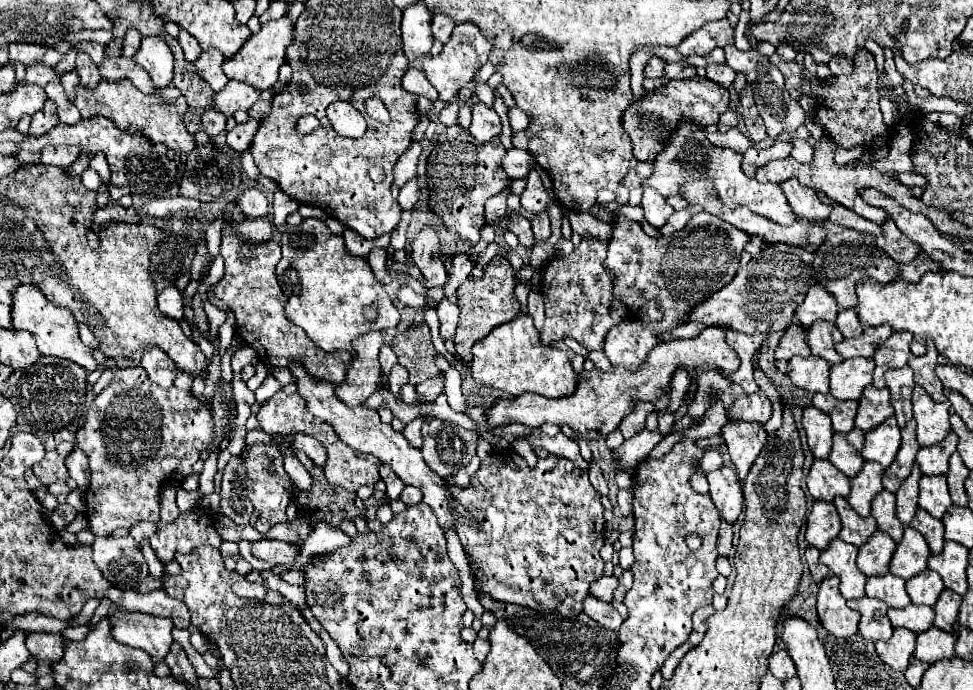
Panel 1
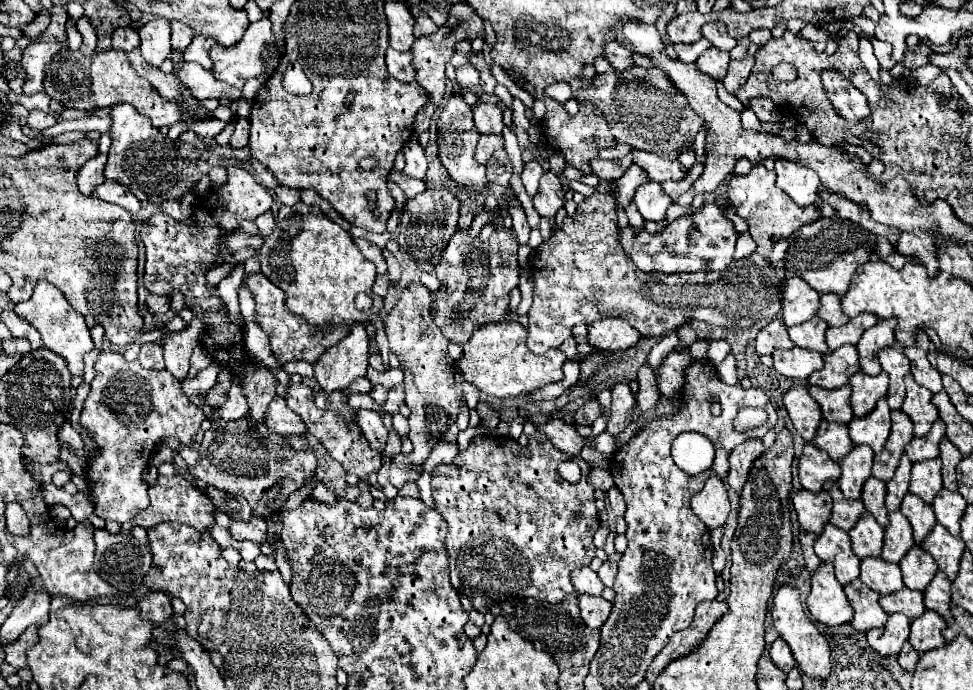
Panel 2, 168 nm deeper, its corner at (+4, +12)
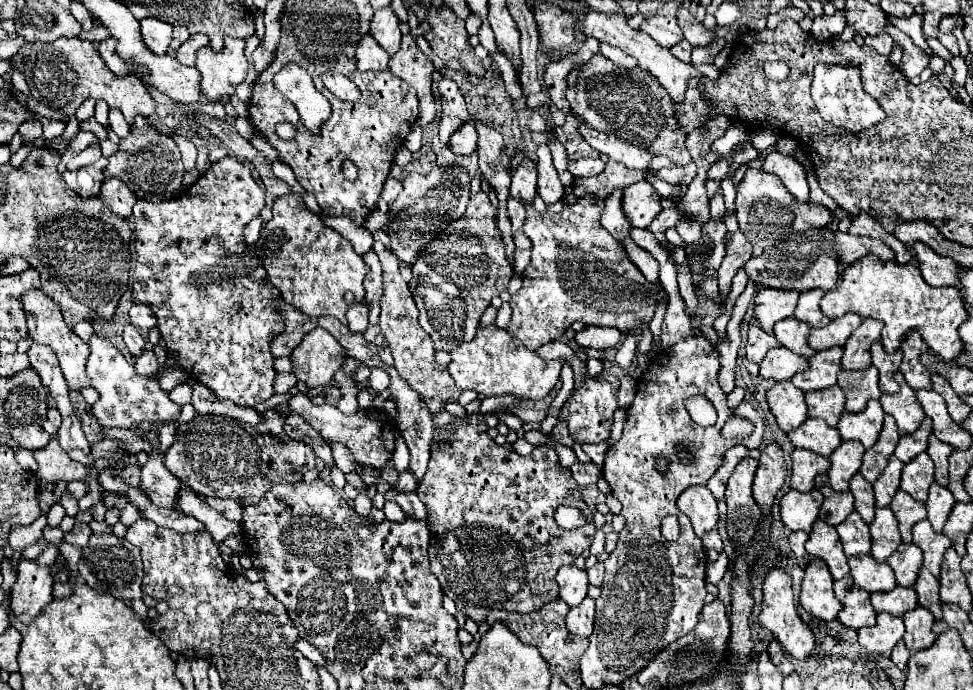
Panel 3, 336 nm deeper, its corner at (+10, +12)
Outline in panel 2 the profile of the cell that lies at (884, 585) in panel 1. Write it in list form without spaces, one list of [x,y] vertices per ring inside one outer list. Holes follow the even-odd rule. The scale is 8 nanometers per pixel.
[[[864,558],[860,564],[860,580],[878,594],[892,594],[904,588],[898,564],[884,562],[882,558]]]

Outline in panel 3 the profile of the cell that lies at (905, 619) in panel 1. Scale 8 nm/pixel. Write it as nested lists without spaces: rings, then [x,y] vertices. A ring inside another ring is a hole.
[[[896,586],[890,592],[874,592],[870,600],[876,612],[890,612],[894,616],[904,616],[908,610],[918,606],[916,590],[904,586]]]

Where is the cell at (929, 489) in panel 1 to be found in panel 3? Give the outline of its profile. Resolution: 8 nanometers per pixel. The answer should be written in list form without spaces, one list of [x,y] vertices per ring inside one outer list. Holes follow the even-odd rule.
[[[926,452],[904,464],[900,490],[908,492],[914,500],[924,502],[928,498],[928,488],[934,482],[934,464]]]

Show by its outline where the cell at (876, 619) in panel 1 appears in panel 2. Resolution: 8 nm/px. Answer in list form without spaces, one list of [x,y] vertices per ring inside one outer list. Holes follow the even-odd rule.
[[[858,578],[850,584],[844,586],[844,592],[848,596],[848,602],[854,608],[854,618],[852,618],[852,628],[860,632],[868,632],[872,628],[882,628],[888,620],[888,614],[880,608],[878,598],[880,594],[864,586]]]

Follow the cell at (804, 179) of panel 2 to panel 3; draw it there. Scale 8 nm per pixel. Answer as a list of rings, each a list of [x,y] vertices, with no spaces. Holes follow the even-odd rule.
[[[772,152],[766,156],[764,164],[762,164],[764,172],[772,172],[776,176],[780,176],[782,184],[786,186],[786,190],[800,202],[808,202],[808,182],[806,182],[806,174],[804,174],[804,166],[794,160],[792,156],[784,156],[778,152]]]

